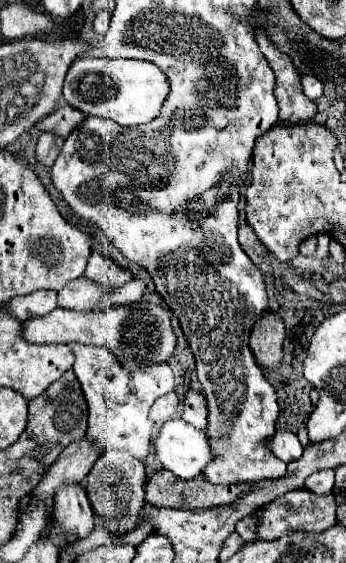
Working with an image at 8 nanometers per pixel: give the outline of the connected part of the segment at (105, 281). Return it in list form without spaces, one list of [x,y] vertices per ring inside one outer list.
[[[94,251],[90,255],[90,261],[88,261],[84,275],[100,285],[116,285],[116,287],[134,279],[134,273],[130,269],[120,267],[114,259],[108,259],[98,251]]]

